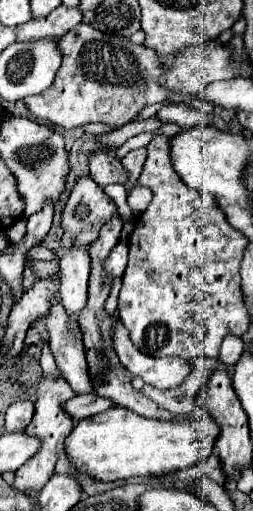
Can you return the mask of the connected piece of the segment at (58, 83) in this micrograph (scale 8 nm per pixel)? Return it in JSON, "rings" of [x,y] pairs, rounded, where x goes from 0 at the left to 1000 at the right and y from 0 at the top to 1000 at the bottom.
{"rings":[[[308,47],[237,74],[229,94],[245,125],[213,164],[182,180],[95,196],[111,215],[158,235],[190,235],[261,254],[356,239],[490,247],[522,239],[561,211],[664,192],[664,176],[625,164],[640,145],[632,110],[561,86],[538,90],[506,74],[411,70],[356,47]]]}

